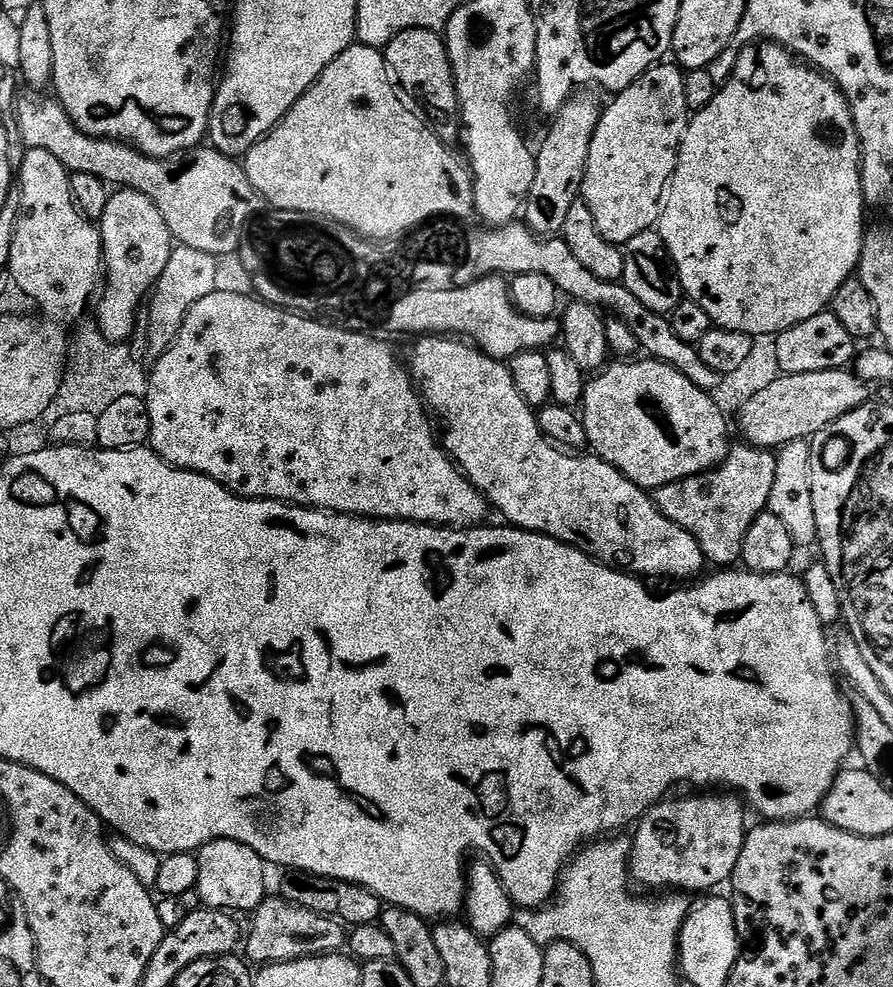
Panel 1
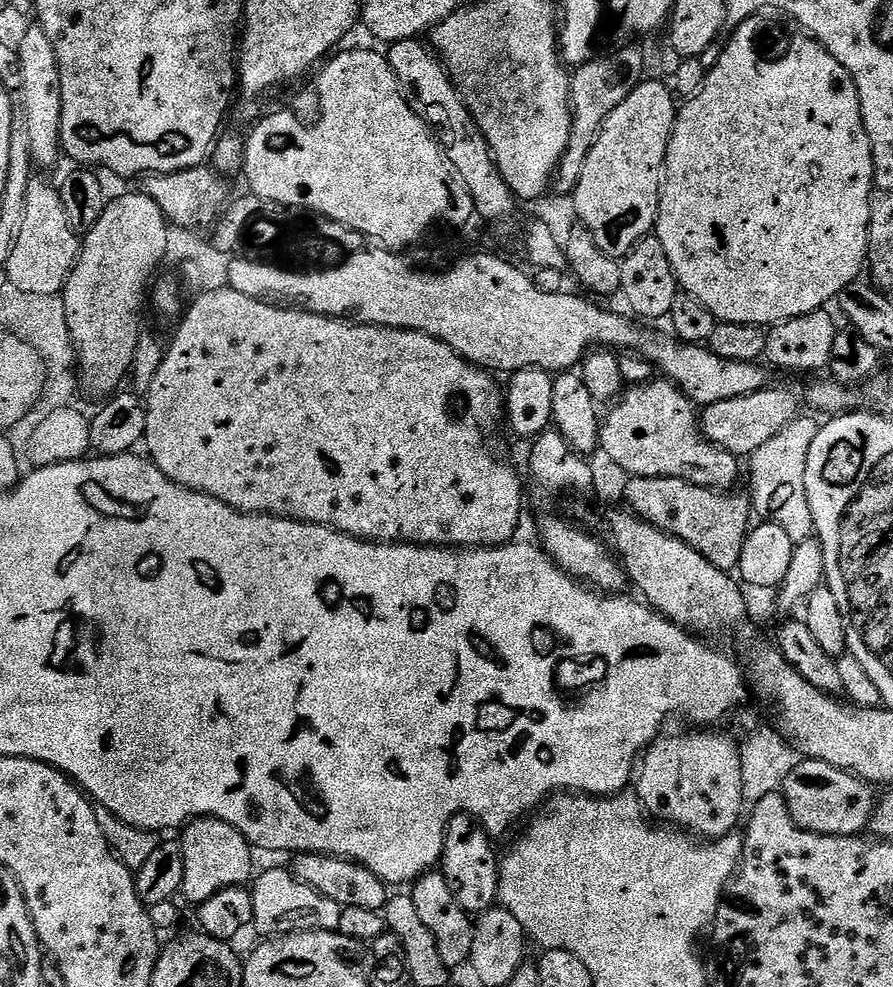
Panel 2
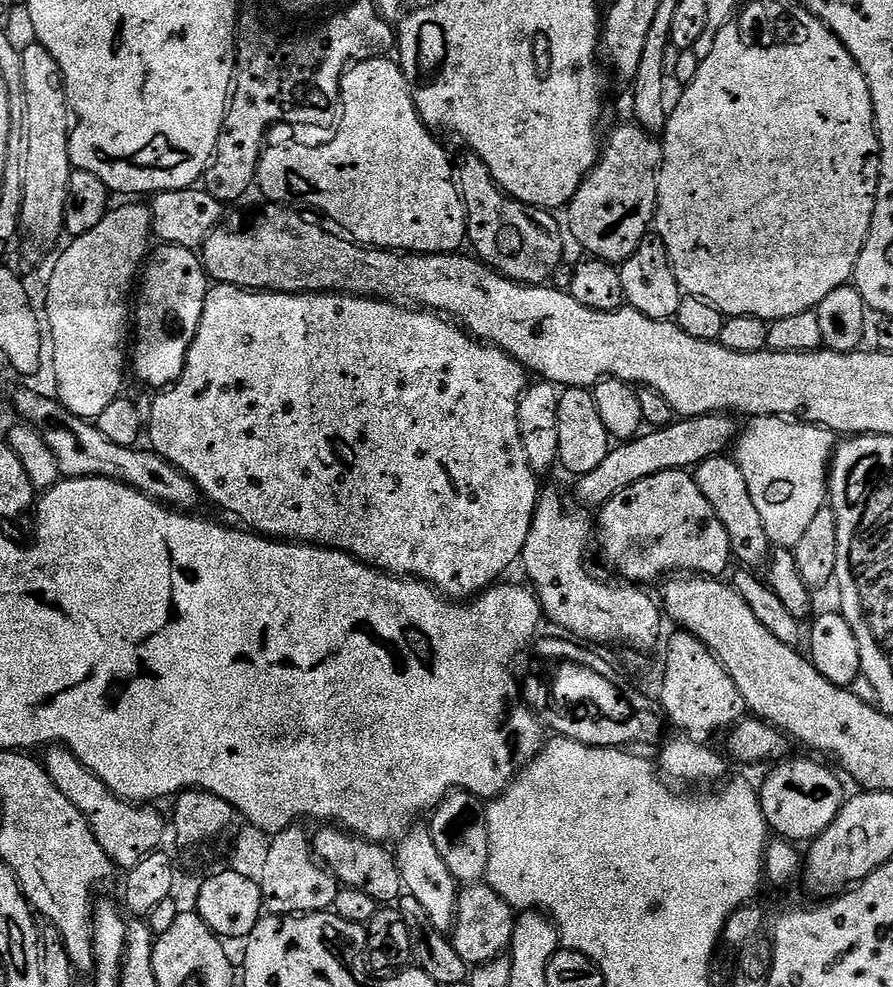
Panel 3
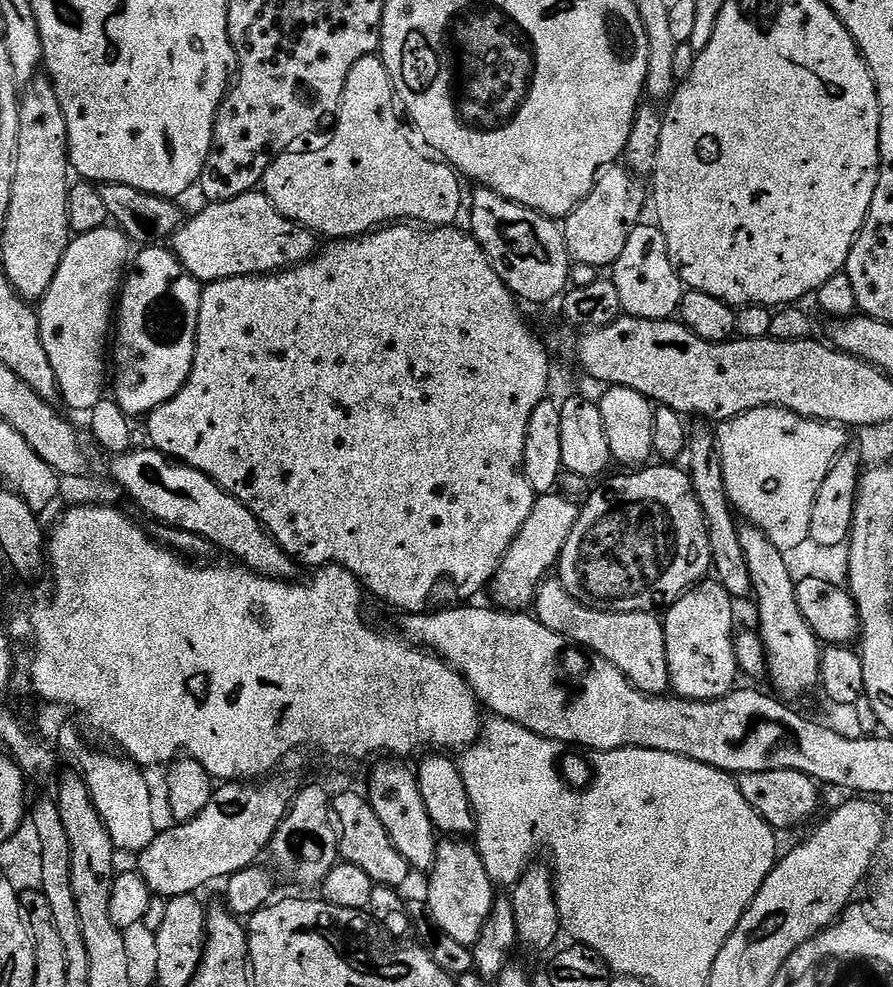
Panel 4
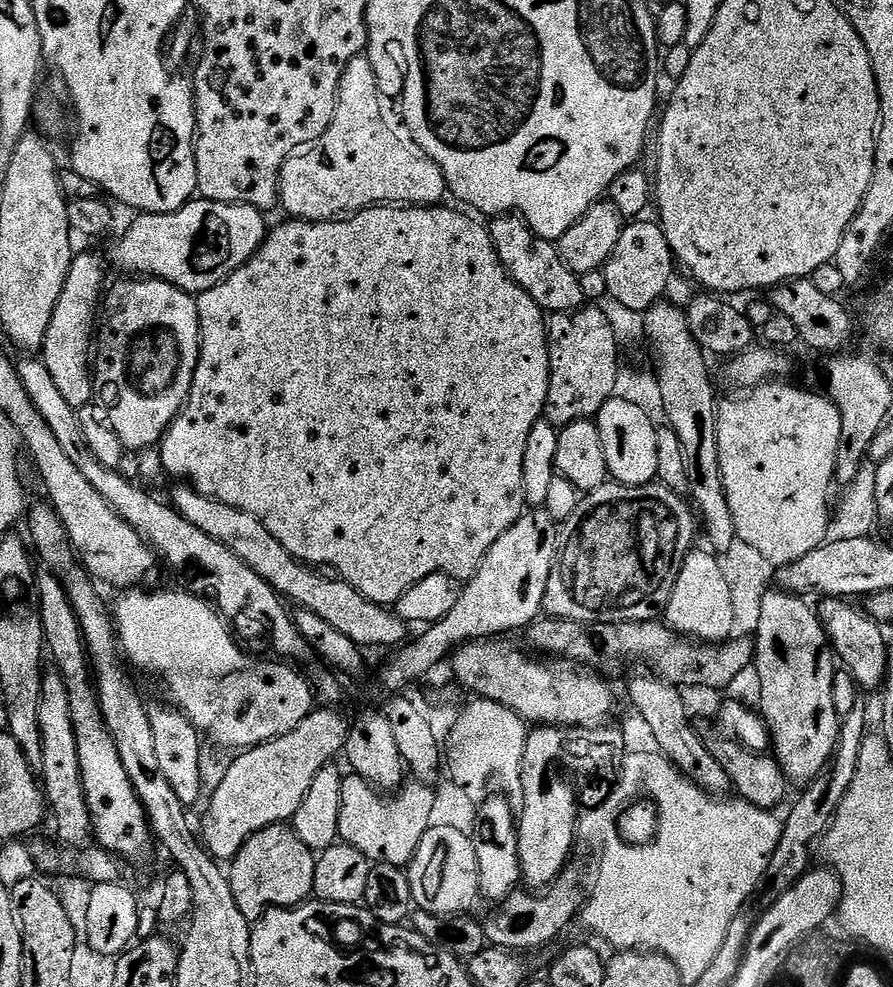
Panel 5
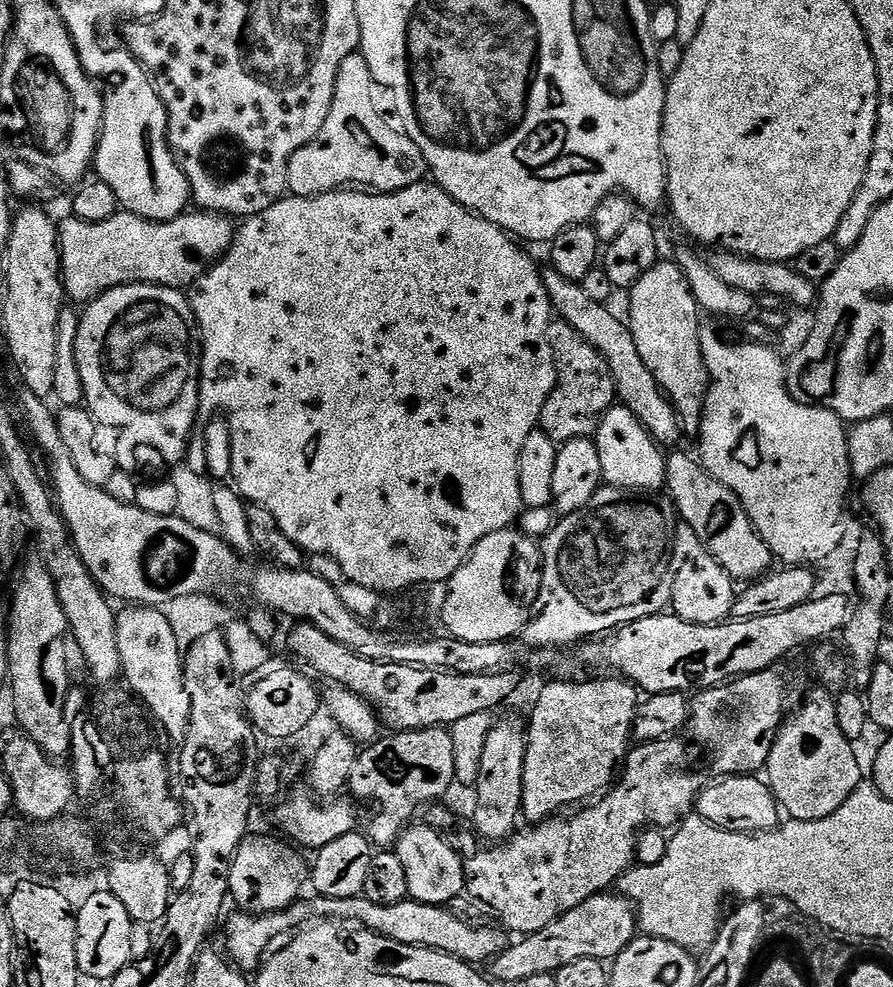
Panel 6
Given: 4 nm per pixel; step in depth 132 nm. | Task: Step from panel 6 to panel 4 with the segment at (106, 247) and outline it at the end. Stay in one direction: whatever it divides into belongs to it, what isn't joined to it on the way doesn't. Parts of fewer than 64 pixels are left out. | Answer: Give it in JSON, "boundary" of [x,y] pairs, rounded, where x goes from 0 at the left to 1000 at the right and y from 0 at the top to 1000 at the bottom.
{"boundary":[[[283,193],[261,203],[237,205],[228,210],[233,211],[221,219],[212,218],[190,240],[191,255],[218,284],[236,286],[263,280],[308,278],[348,263],[355,254],[355,240],[310,215],[295,194]]]}

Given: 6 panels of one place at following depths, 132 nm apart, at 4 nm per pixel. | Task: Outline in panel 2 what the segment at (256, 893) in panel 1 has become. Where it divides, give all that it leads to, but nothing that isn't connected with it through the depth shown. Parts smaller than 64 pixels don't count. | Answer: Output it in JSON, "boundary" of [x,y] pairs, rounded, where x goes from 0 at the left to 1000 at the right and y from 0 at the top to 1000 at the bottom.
{"boundary":[[[239,827],[213,831],[200,844],[199,854],[204,861],[204,874],[208,876],[202,904],[216,918],[231,915],[245,903],[268,900],[283,891],[284,860],[278,850],[252,831],[241,831]]]}

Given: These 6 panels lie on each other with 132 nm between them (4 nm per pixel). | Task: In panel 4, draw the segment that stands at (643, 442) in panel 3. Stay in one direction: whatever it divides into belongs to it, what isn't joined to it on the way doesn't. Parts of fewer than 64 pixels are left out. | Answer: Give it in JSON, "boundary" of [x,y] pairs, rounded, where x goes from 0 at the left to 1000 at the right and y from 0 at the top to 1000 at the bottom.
{"boundary":[[[632,501],[601,502],[594,525],[580,537],[553,585],[554,611],[561,617],[587,618],[599,609],[600,600],[617,581],[614,579],[624,574],[634,545],[638,545],[638,537],[643,537],[643,529],[649,523],[649,515],[639,510],[644,511]]]}

